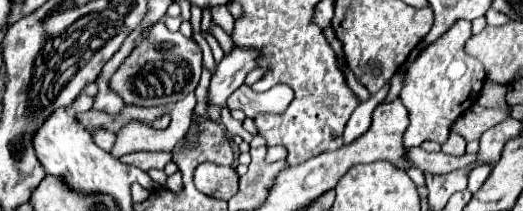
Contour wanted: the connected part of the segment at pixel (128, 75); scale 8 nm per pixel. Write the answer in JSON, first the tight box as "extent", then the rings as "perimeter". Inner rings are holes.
{"extent":[110,22,202,106],"perimeter":[[[162,22],[154,24],[150,34],[142,40],[142,46],[134,48],[130,56],[110,78],[110,90],[114,90],[126,104],[132,106],[160,106],[174,104],[186,94],[194,92],[202,70],[202,50],[180,32],[170,32]]]}

